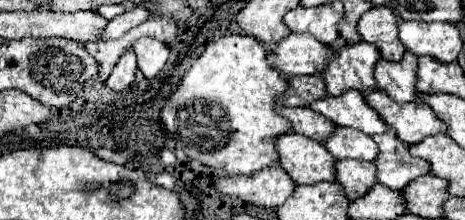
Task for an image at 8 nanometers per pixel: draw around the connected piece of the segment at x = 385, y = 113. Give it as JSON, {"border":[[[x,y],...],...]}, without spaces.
{"border":[[[379,89],[367,93],[367,101],[375,105],[377,113],[395,129],[399,139],[409,145],[415,145],[431,135],[447,133],[447,125],[443,125],[443,121],[439,121],[433,109],[423,101],[397,103]]]}

